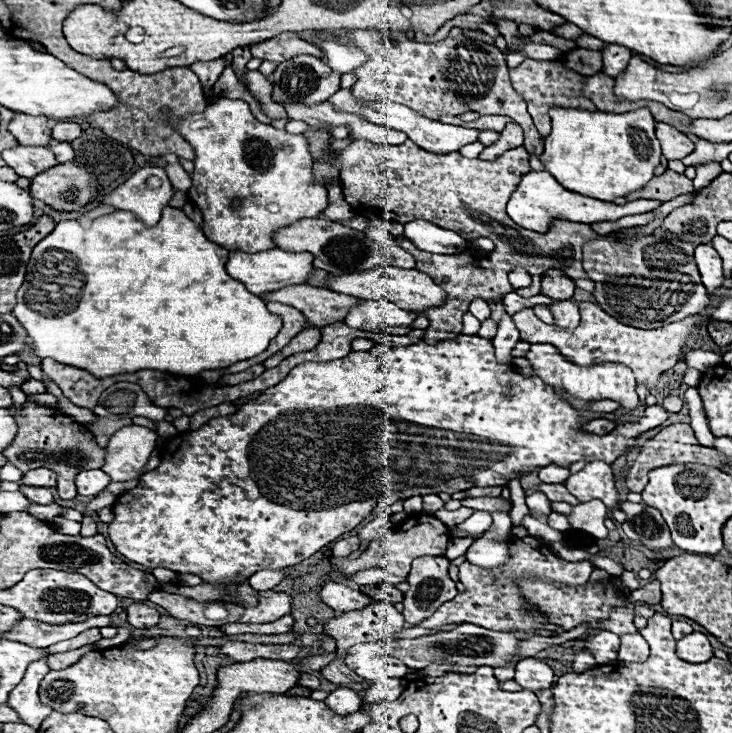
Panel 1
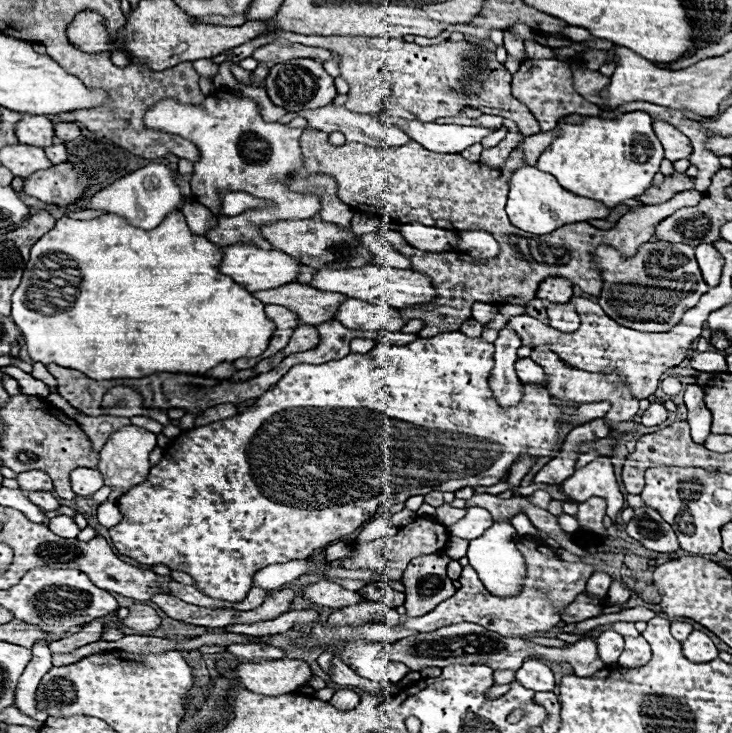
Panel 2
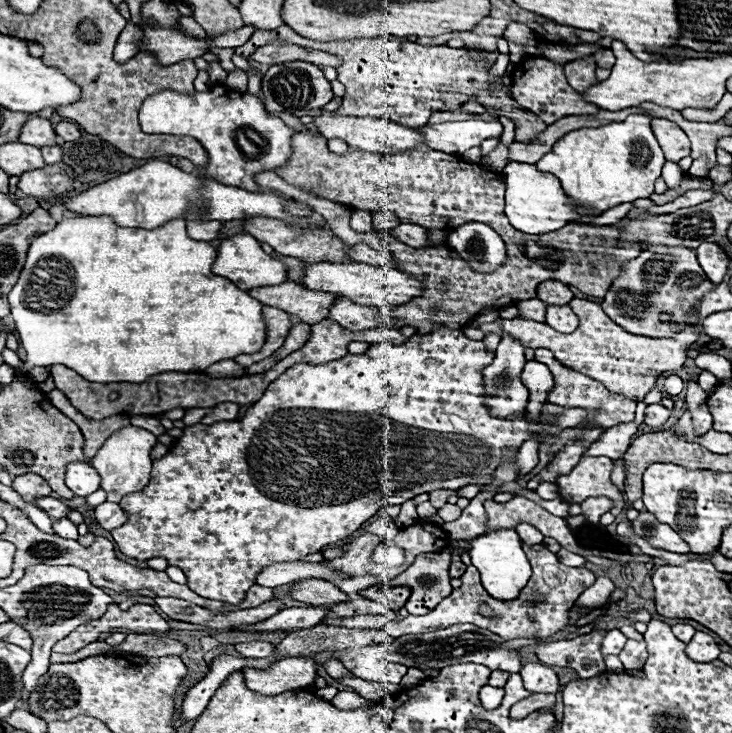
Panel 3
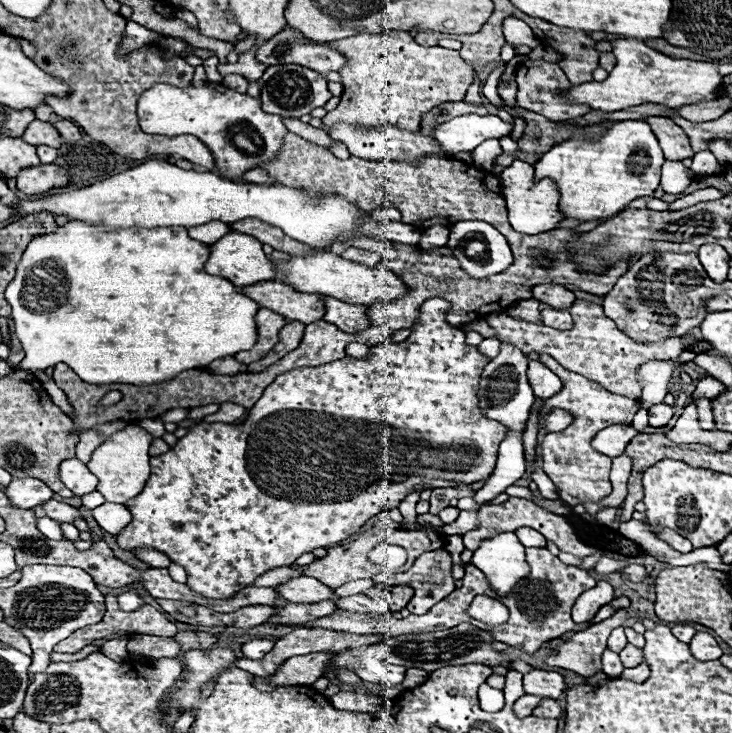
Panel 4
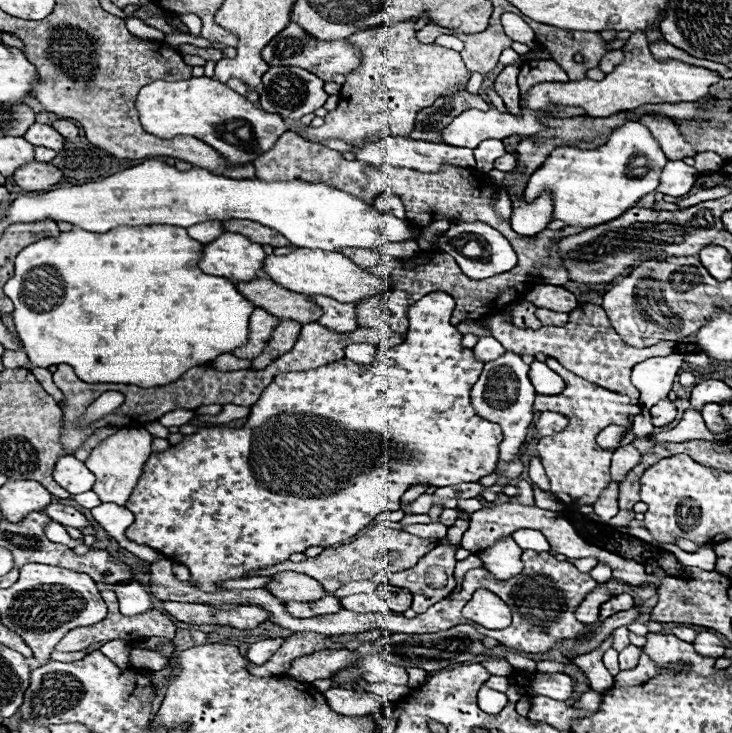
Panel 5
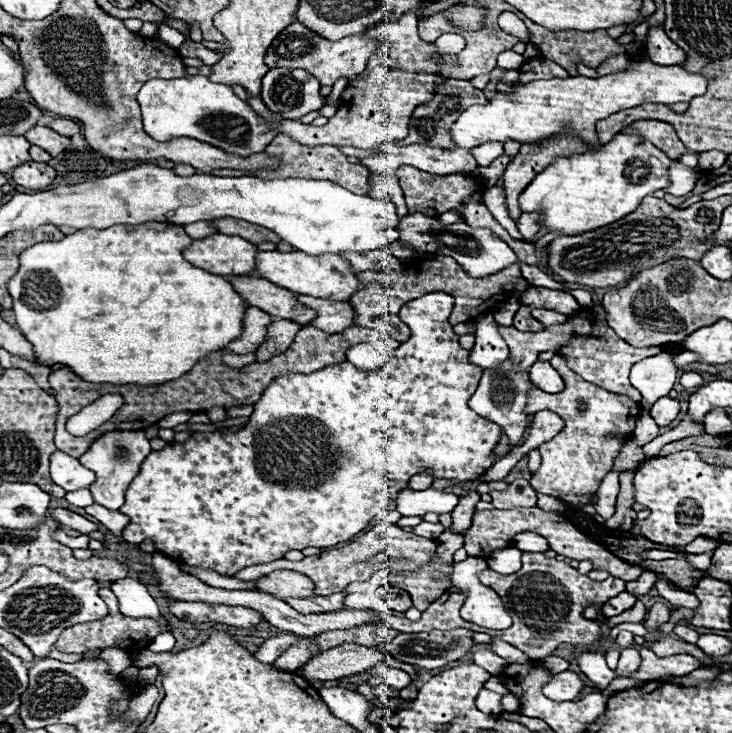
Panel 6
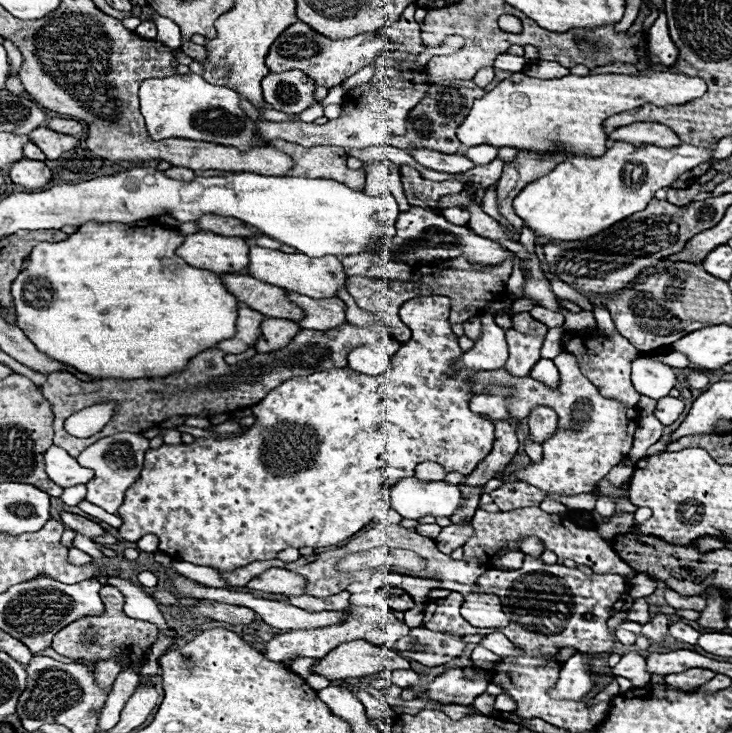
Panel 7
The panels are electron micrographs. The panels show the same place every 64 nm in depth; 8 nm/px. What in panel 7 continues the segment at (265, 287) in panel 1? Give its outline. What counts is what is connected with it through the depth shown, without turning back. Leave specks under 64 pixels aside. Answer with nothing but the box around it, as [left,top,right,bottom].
[176,232,248,274]

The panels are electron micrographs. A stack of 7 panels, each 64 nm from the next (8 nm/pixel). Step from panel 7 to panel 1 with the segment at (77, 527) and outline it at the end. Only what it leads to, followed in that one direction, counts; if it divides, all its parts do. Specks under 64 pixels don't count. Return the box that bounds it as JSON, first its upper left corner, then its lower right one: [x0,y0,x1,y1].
[20,486,54,504]

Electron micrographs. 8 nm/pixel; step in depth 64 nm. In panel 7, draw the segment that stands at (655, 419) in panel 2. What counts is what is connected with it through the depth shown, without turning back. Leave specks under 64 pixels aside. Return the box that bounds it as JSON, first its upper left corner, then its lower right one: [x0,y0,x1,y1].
[654,396,684,424]

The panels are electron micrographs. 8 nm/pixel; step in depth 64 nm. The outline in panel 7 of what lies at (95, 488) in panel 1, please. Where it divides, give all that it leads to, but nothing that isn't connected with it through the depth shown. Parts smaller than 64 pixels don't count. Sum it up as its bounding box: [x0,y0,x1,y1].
[44,446,94,488]

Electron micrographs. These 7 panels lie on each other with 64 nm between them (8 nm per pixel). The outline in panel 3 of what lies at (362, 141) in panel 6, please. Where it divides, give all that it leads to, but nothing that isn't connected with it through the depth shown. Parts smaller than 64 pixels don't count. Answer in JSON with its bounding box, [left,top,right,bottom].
[236,24,546,142]

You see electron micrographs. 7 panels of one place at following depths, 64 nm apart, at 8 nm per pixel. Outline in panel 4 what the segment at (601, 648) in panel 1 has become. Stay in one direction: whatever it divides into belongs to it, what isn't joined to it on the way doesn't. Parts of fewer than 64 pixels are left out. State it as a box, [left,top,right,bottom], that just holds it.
[608,626,628,652]

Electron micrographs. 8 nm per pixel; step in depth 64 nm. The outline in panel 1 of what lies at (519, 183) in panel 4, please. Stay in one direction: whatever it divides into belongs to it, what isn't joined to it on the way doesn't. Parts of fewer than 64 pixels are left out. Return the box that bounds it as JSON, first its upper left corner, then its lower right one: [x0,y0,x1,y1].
[506,170,662,234]

